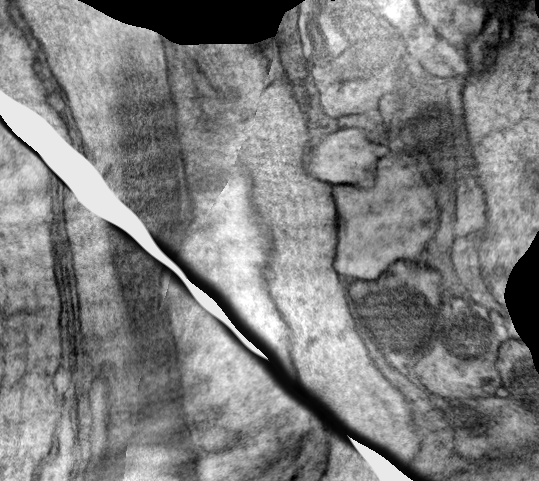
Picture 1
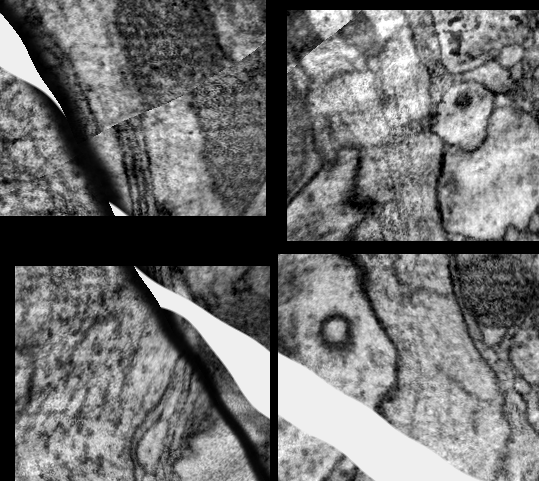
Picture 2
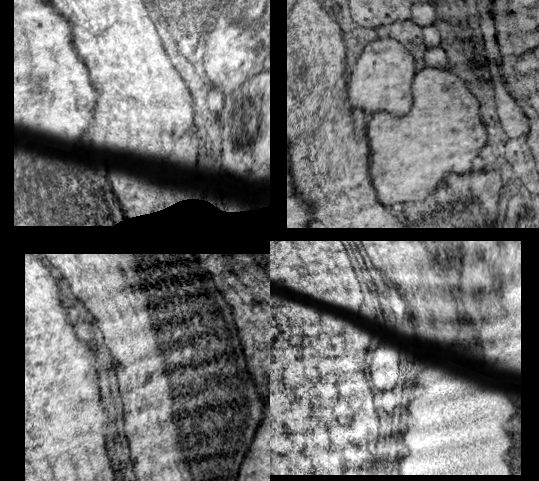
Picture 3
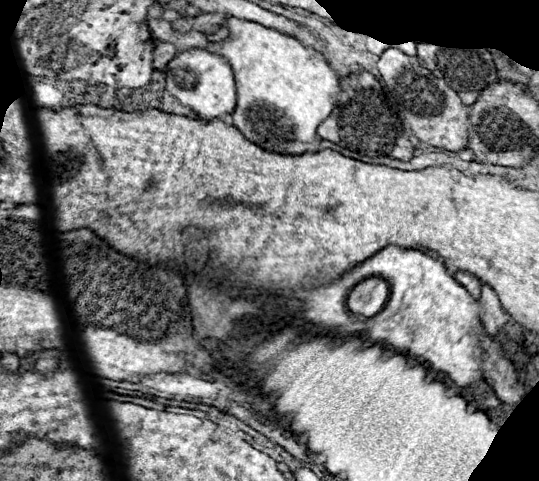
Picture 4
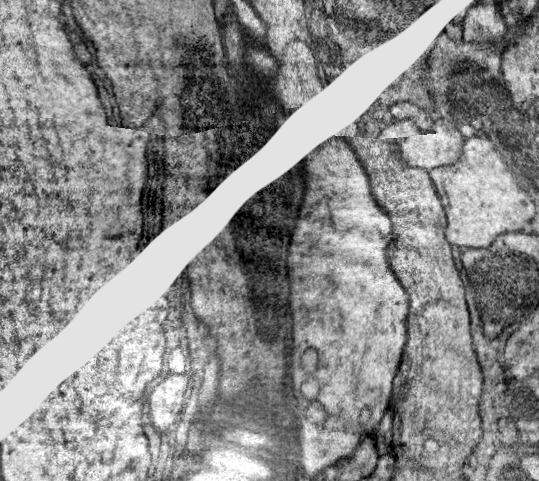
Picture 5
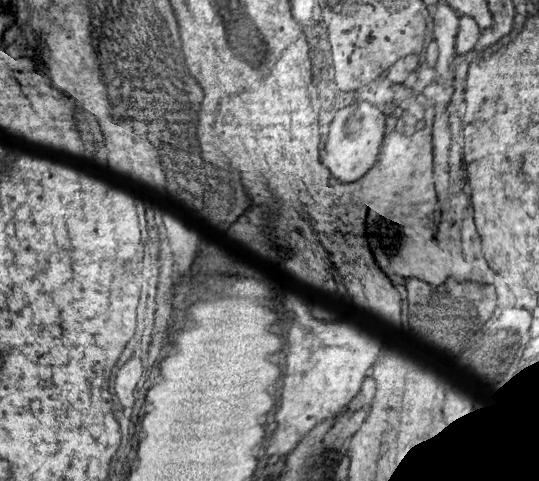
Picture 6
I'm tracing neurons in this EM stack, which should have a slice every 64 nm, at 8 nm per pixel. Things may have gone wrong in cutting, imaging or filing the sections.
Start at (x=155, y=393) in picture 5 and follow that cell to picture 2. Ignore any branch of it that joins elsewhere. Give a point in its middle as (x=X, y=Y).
(x=150, y=448)

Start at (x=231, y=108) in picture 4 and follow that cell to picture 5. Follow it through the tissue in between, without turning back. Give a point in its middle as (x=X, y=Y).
(x=433, y=141)

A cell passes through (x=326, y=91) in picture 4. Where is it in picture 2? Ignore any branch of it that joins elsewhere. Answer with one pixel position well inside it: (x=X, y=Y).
(x=504, y=180)

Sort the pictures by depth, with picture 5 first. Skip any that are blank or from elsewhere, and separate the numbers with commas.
5, 1, 3, 2, 6, 4

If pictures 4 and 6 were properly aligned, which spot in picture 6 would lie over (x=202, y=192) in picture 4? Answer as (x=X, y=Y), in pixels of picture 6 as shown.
(x=305, y=198)

